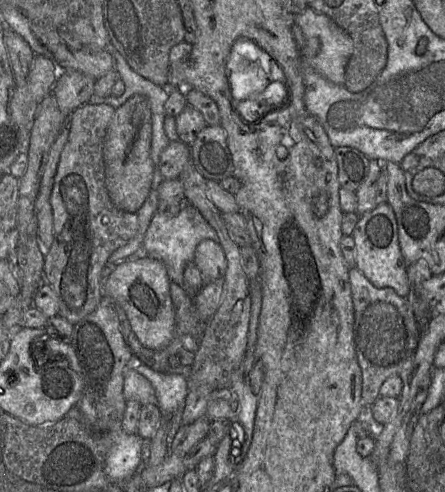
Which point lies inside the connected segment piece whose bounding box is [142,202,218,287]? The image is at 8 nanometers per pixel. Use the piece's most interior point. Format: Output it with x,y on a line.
172,239

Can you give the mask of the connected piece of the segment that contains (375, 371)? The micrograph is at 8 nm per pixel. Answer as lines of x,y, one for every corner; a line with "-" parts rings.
357,268
349,270
349,281
354,306
355,350
362,372
362,402
370,407
379,398
382,384
388,378
398,376
412,359
419,343
419,327
406,298
393,289
376,288

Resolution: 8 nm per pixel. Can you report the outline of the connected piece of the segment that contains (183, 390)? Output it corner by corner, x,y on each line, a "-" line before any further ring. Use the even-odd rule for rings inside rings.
134,356
128,368
134,368
151,382
155,390
156,405
163,419
174,415
178,410
183,410
188,394
187,377
177,373
155,371

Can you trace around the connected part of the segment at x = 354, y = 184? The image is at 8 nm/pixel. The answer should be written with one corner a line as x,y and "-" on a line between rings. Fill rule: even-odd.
341,146
334,148
341,187
356,191
369,173
369,158
359,150

